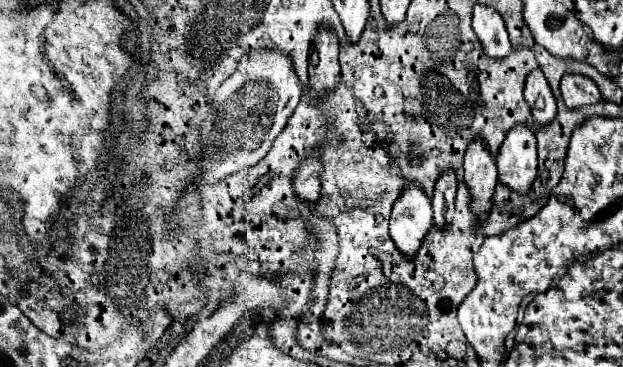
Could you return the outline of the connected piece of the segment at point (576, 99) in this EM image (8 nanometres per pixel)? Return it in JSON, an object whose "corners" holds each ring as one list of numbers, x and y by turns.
{"corners":[[566,74,560,82,560,92,568,110,582,108,584,104,598,104,602,100,596,84,586,76]]}

